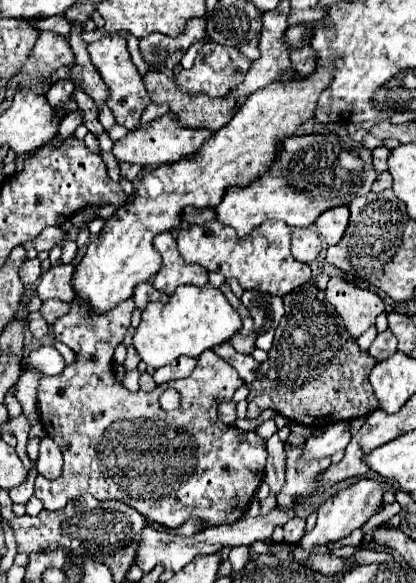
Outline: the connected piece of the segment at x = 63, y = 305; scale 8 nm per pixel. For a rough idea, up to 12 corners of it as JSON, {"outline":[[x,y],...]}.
{"outline":[[46,300],[40,308],[52,326],[70,312],[70,302]]}

